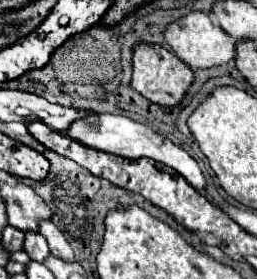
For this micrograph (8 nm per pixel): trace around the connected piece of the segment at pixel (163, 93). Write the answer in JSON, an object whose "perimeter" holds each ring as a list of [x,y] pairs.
{"perimeter":[[[137,45],[133,51],[133,81],[131,87],[159,107],[177,107],[195,81],[193,71],[163,45]]]}

